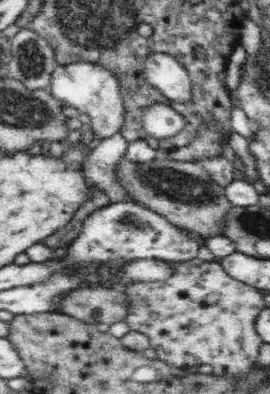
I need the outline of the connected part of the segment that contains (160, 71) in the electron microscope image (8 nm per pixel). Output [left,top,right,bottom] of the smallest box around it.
[144,52,194,102]

